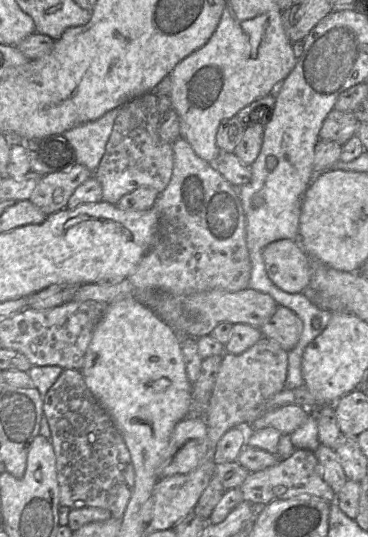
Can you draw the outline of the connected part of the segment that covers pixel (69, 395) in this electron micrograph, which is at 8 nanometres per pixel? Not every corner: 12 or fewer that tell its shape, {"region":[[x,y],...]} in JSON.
{"region":[[81,371],[43,398],[59,504],[122,520],[130,452]]}

